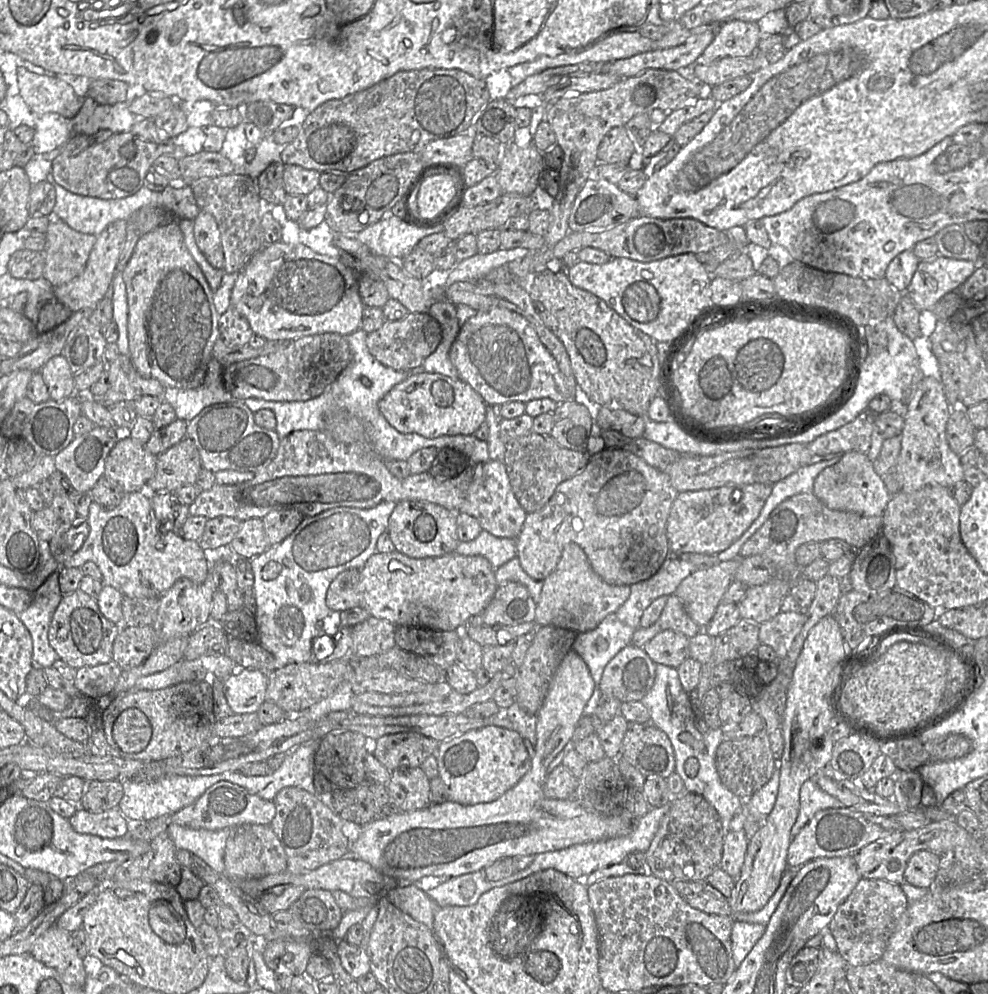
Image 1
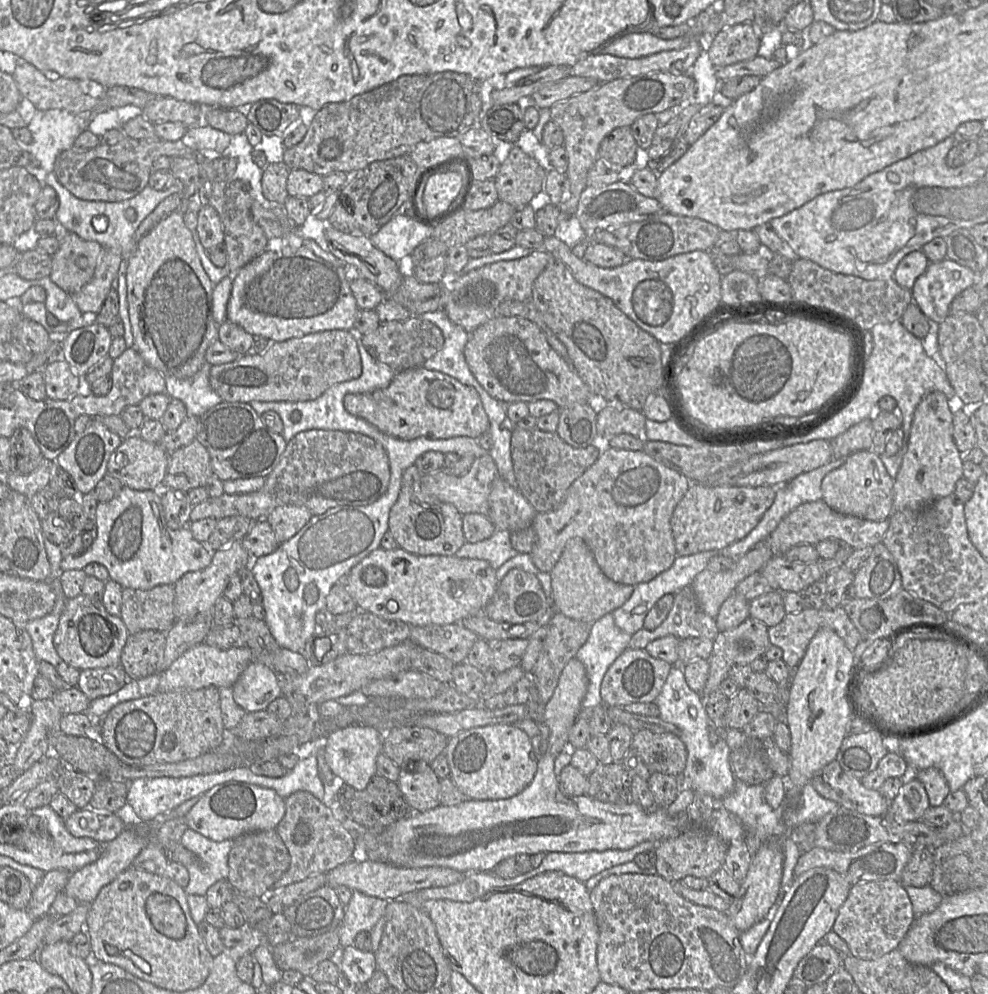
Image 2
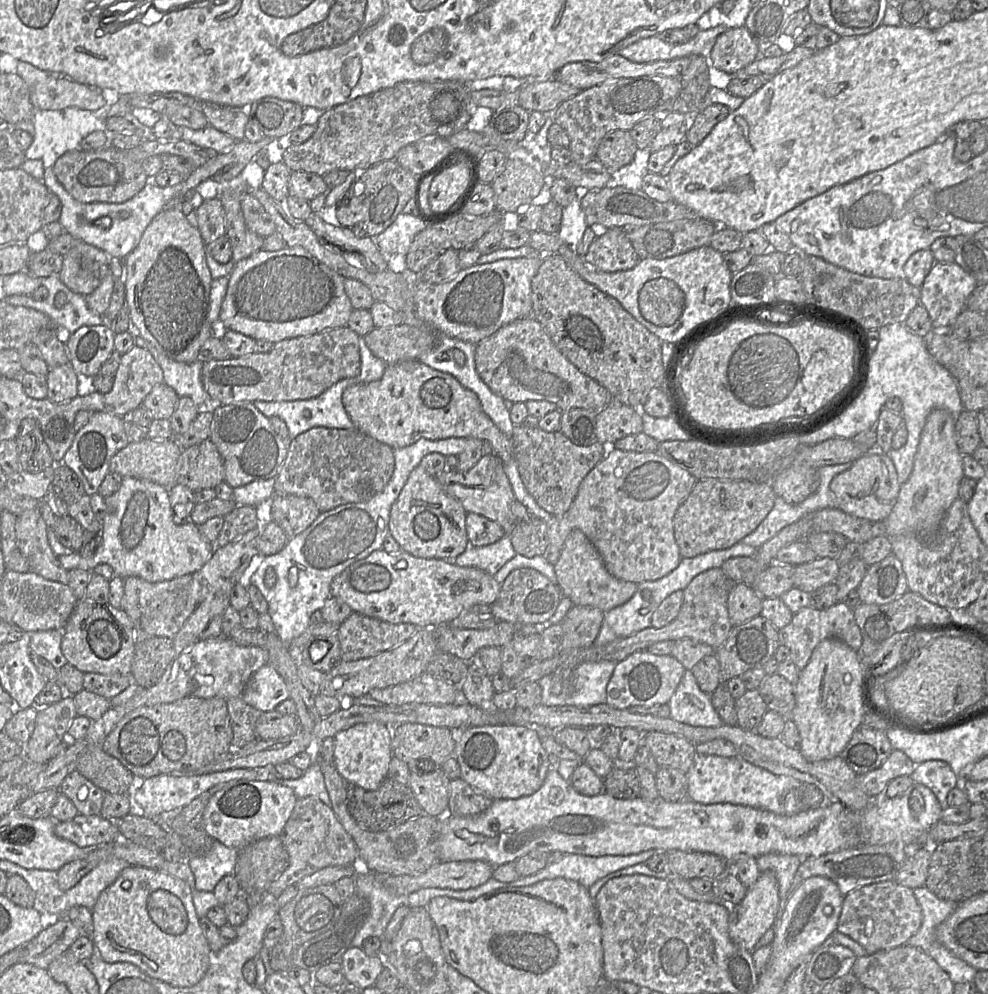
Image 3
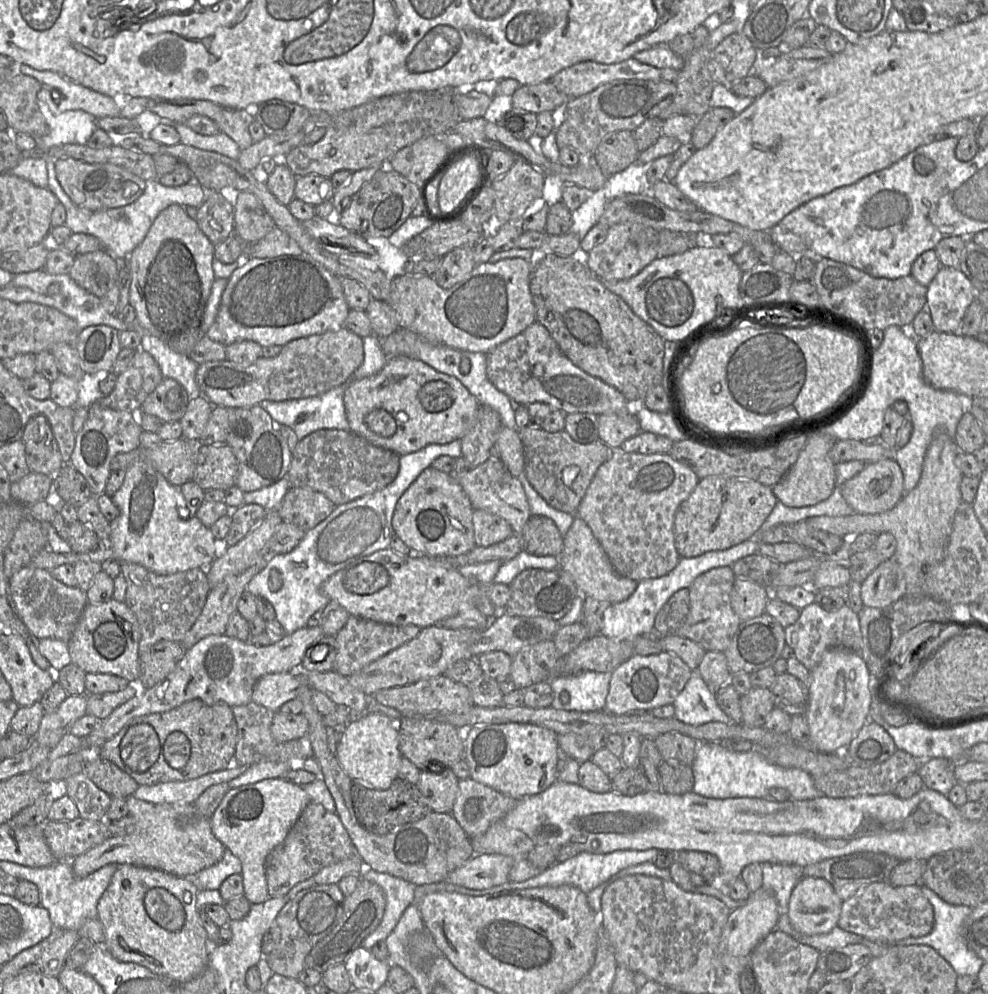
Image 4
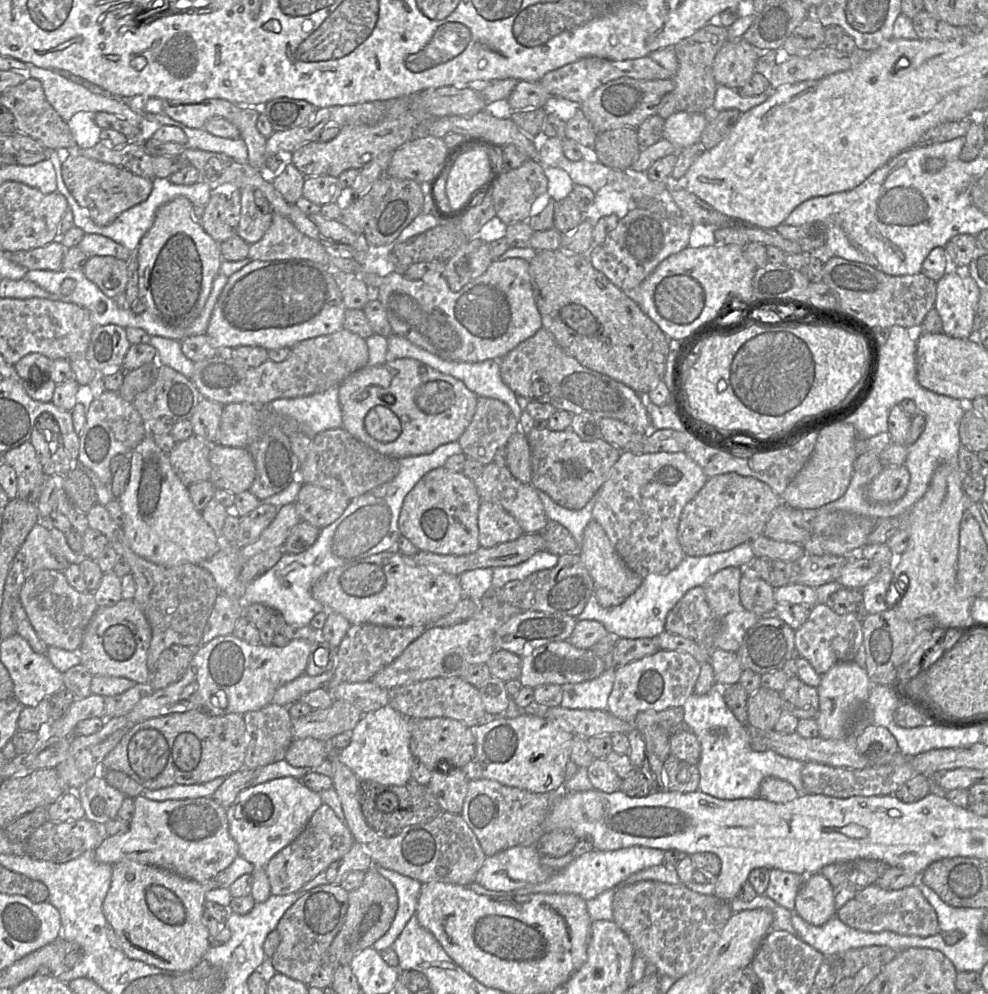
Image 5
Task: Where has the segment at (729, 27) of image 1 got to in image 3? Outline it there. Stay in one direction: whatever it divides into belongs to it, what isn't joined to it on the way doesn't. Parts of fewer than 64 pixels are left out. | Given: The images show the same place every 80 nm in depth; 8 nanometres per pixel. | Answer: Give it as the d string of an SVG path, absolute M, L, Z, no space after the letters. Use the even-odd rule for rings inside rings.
M745 26L720 34L711 50L714 68L735 76L757 57L758 46Z

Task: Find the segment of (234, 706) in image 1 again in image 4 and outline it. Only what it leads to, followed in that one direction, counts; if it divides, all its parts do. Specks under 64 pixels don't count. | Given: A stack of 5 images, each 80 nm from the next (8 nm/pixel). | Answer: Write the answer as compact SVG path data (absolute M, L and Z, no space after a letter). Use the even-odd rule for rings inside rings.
M302 667L289 673L266 674L255 684L252 702L278 712L283 704L298 697L304 677L305 670Z

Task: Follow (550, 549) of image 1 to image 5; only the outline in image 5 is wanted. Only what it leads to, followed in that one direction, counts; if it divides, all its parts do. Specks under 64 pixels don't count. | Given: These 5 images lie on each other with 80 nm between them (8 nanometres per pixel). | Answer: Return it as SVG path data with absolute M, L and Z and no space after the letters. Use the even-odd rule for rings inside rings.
M622 450L620 458L612 467L607 479L602 484L600 489L594 495L596 503L592 510L592 517L604 529L609 537L615 550L623 560L623 562L634 572L645 578L650 574L666 574L675 569L684 559L685 554L678 541L678 526L680 516L684 506L691 501L697 493L703 488L709 478L703 472L701 467L694 462L685 452L669 453L669 452L656 452L656 453L634 453L629 450Z

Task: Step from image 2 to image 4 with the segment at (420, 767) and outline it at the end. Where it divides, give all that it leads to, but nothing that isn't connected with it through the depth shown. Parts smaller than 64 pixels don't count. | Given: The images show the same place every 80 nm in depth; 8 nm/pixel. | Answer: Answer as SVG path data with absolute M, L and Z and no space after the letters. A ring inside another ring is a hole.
M451 768L421 771L416 786L423 795L432 812L451 813L459 794L459 779Z

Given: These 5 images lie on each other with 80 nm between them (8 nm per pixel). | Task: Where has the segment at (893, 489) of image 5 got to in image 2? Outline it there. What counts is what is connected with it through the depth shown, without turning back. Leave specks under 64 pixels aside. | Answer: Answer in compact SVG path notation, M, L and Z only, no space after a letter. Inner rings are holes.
M871 450L854 452L845 463L822 480L822 500L833 510L870 521L889 519L893 513L894 478L886 470L881 456Z

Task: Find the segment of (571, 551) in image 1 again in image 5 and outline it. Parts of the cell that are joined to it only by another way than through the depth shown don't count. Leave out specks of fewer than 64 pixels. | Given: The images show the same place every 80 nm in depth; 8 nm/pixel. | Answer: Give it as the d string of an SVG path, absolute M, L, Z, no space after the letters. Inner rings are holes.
M593 519L584 530L578 553L596 588L605 588L627 598L643 582L644 578L623 562L604 529Z

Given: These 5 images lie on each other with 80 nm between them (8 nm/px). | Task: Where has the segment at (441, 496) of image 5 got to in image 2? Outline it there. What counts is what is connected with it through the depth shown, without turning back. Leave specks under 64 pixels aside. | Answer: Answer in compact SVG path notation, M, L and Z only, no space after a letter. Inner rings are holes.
M415 465L403 471L400 493L390 509L388 528L399 548L421 556L452 556L466 542L462 529L462 514L457 508L426 494L421 489L421 477Z

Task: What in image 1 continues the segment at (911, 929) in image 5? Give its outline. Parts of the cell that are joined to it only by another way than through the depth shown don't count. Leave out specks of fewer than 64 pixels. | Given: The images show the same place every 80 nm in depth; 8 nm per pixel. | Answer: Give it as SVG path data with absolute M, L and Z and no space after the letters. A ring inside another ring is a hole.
M860 878L828 925L836 941L837 952L853 966L881 959L891 935L908 906L909 900L900 884L884 879Z

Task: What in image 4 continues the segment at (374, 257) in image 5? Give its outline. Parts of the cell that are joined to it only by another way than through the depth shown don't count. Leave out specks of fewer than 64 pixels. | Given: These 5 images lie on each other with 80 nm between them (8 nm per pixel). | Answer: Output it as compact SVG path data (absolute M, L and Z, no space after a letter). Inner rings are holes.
M364 237L378 255L377 268L393 279L406 274L408 257L401 248L392 245L385 237Z

